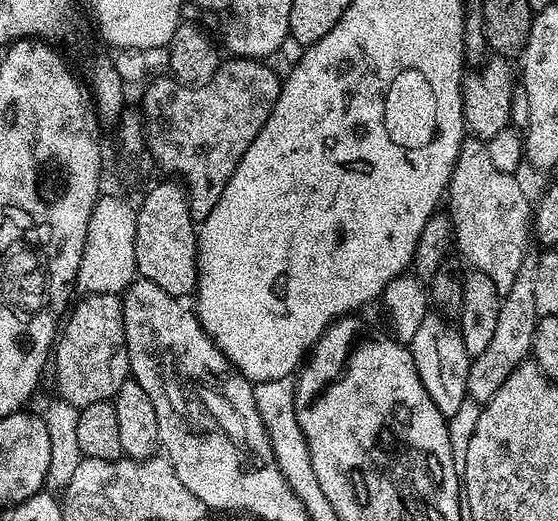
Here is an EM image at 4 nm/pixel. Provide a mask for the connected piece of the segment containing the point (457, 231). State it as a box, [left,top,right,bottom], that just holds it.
[446,137,530,296]

